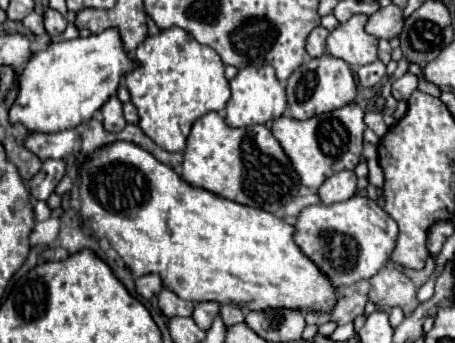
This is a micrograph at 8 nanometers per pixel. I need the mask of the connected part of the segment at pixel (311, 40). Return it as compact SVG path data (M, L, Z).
M317 26L311 30L311 34L307 36L307 42L305 42L305 50L309 56L323 56L325 54L325 38L327 38L327 30Z

